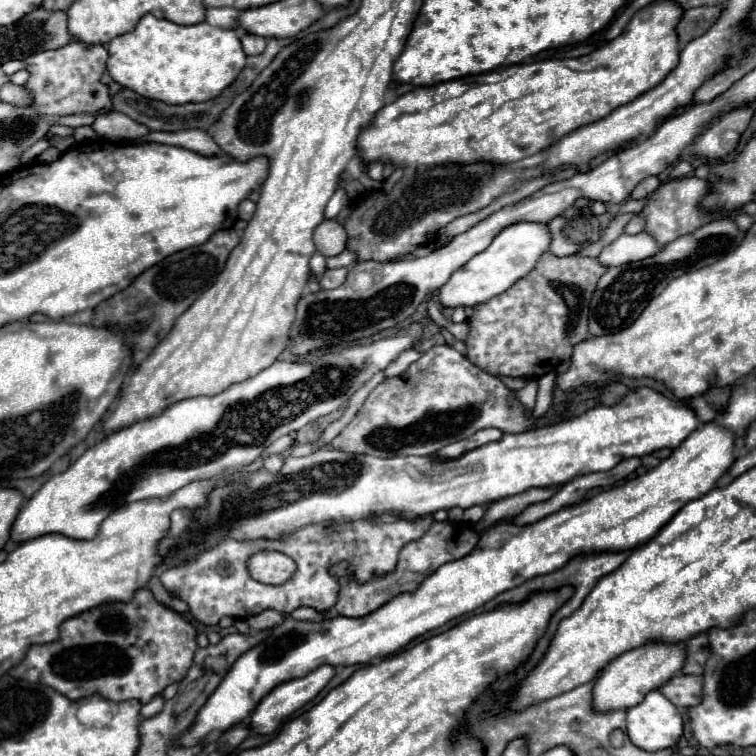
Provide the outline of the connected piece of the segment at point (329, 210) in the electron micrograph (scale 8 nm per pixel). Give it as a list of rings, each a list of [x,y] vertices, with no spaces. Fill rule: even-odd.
[[[338,188],[336,194],[334,194],[334,196],[330,198],[330,202],[328,202],[324,216],[326,216],[326,218],[336,218],[336,216],[340,214],[340,210],[346,208],[348,204],[350,204],[350,200],[348,200],[346,190],[344,190],[344,188]]]

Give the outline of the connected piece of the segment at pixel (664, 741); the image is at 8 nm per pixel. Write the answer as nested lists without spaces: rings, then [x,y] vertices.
[[[658,690],[648,692],[644,700],[628,710],[626,728],[630,740],[648,752],[672,748],[682,732],[684,722],[678,708]]]

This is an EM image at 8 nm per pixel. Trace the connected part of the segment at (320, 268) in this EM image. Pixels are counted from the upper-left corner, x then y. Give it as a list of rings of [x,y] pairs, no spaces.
[[[316,252],[316,254],[312,256],[312,260],[310,260],[310,270],[312,270],[312,276],[314,276],[316,280],[320,280],[322,274],[326,272],[326,258]]]

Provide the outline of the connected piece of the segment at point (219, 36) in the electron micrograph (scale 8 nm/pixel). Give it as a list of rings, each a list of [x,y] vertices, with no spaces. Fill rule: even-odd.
[[[146,14],[132,32],[116,36],[108,44],[108,54],[108,72],[120,86],[166,104],[212,100],[236,80],[246,64],[236,30],[216,28],[206,22],[178,26],[152,14]]]

